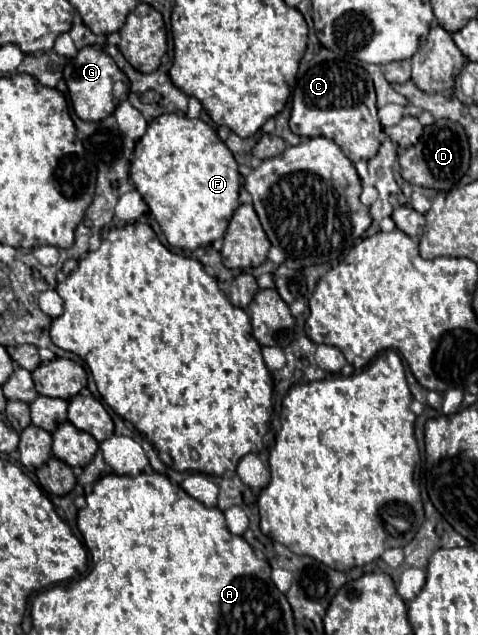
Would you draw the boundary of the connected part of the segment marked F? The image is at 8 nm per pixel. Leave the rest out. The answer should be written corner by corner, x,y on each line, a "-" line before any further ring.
161,114
147,126
147,132
135,146
131,180
139,194
145,198
149,212
159,222
167,242
183,250
209,246
223,238
229,220
239,206
239,170
231,150
225,146
225,142
219,140
217,132
209,124
199,118
191,120
185,114

